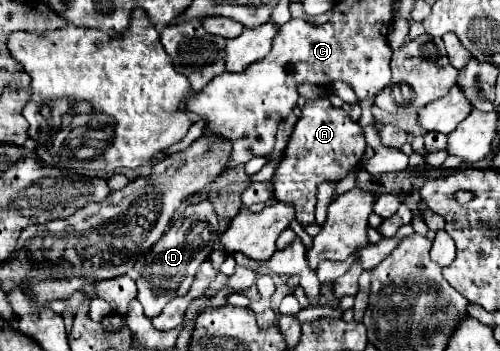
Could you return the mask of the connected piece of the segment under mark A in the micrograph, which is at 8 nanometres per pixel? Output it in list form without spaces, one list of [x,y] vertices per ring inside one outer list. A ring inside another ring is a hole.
[[[325,96],[307,100],[301,108],[301,116],[297,118],[289,144],[285,148],[285,160],[279,162],[273,174],[275,196],[283,196],[283,200],[295,208],[295,218],[299,224],[313,224],[319,182],[341,181],[357,168],[363,154],[363,130],[357,122],[351,120],[351,116],[343,108],[335,108]]]

